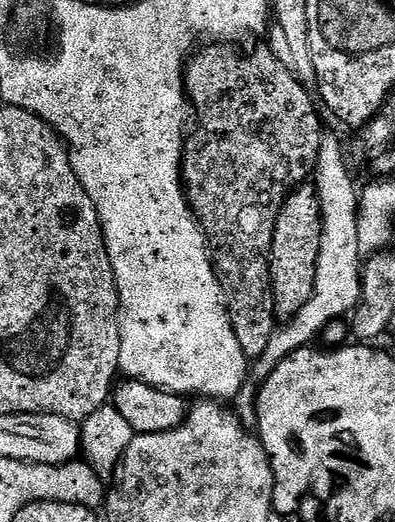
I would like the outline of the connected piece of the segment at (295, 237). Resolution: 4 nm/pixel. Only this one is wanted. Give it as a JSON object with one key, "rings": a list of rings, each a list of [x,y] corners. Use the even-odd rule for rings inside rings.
{"rings":[[[299,186],[290,193],[278,215],[274,237],[270,247],[270,289],[274,291],[274,311],[279,317],[293,318],[312,298],[316,286],[316,262],[320,258],[320,234],[322,233],[322,211],[318,189]]]}

